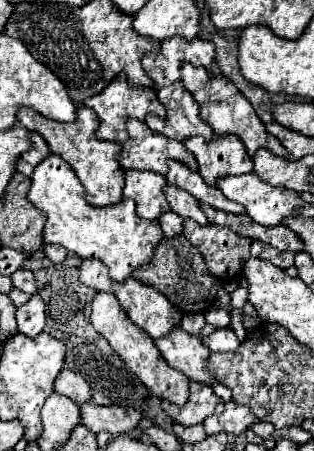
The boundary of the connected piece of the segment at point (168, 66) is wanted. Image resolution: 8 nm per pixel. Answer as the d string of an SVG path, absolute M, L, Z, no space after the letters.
M170 38L162 42L162 50L158 54L146 54L142 58L148 76L158 88L180 82L180 72L184 64L204 66L210 76L214 76L216 66L216 50L212 42L196 38L194 42L182 42L182 38Z

